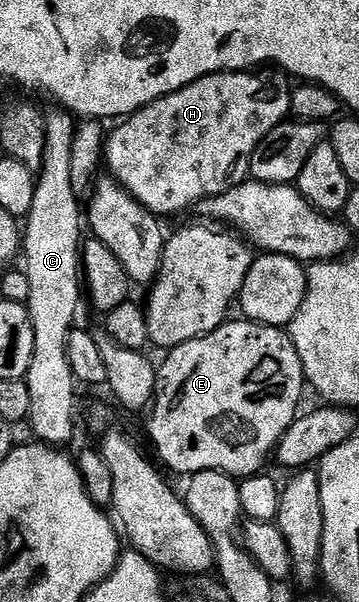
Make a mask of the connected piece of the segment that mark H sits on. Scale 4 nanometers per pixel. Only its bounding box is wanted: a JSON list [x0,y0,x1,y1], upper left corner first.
[105,70,293,218]

